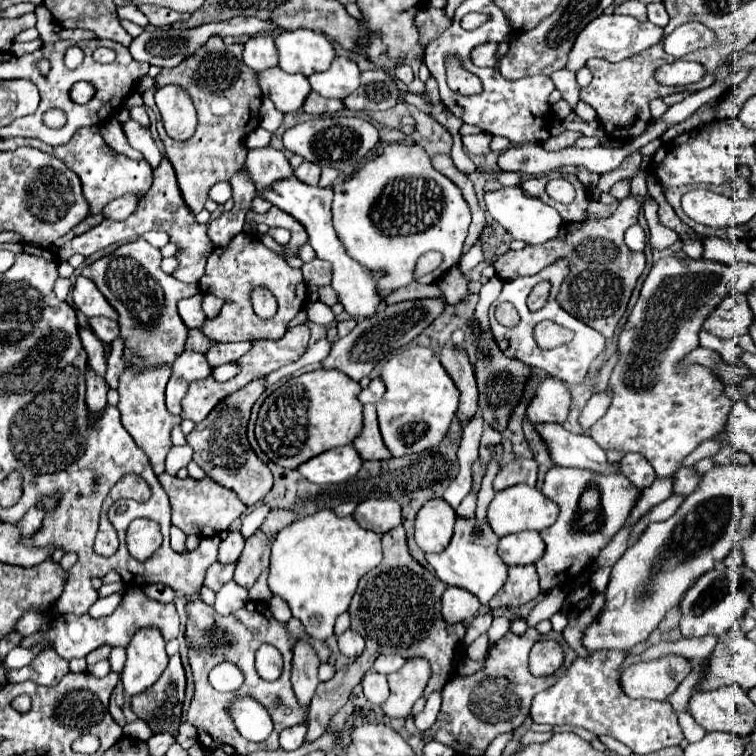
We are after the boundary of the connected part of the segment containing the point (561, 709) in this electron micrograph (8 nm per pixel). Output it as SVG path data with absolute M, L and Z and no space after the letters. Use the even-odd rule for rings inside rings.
M596 651L590 653L588 659L578 657L574 661L574 665L560 677L560 681L556 685L552 685L550 689L538 693L532 701L532 709L530 709L530 717L536 723L548 723L548 725L578 725L588 729L594 735L610 735L614 739L618 739L620 743L628 745L634 753L646 755L646 753L654 753L660 751L664 747L672 747L678 745L684 735L682 729L678 725L678 717L672 711L672 707L666 701L636 701L630 699L622 689L620 689L620 665L624 661L624 653L622 651Z

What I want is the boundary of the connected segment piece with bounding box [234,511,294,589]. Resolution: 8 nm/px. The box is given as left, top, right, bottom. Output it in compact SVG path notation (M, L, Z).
M270 511L262 527L246 539L246 547L236 563L234 571L234 581L246 589L250 589L258 575L268 567L268 557L270 557L270 545L280 529L290 525L294 521L292 511Z

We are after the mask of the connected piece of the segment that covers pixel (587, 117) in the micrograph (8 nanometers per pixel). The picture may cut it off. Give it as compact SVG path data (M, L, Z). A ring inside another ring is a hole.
M580 101L580 103L574 107L574 113L576 113L582 121L594 121L594 119L596 119L596 111L594 111L588 103L584 103L584 101Z

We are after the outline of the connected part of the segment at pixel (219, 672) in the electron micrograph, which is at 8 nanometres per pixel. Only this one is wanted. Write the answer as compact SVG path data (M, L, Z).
M224 661L210 671L210 683L218 691L236 691L244 683L244 675L236 663Z

